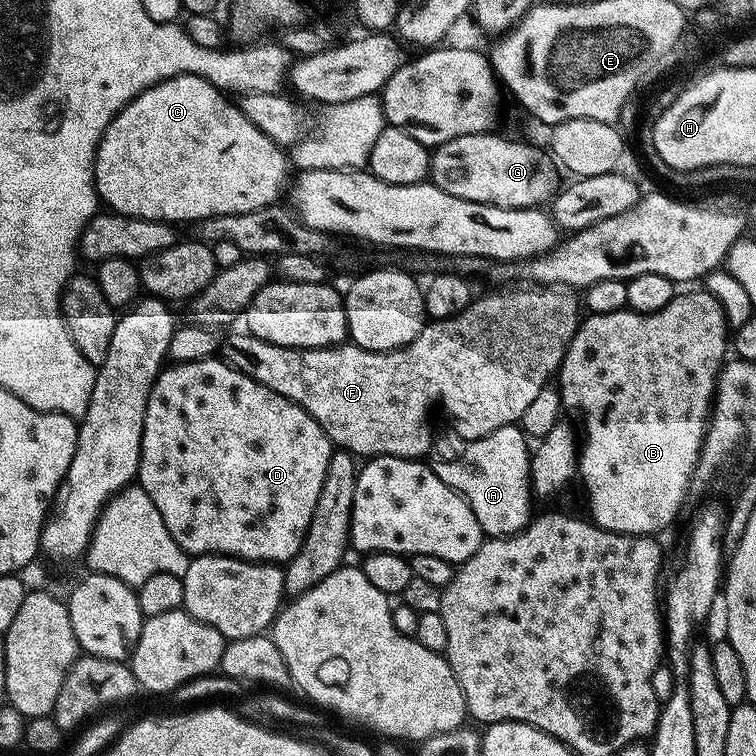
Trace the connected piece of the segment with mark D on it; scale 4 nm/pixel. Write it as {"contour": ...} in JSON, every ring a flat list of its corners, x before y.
{"contour":[[213,358,185,364,173,363,161,371,150,390,142,430,138,484,146,490,146,494,150,494,154,506,158,506,158,514,162,514,162,522,166,522,166,530,170,530,174,542,178,542,183,552,193,557,232,556,235,560,251,560,262,564,283,566,294,558,294,554,298,554,302,546,304,535,310,526,310,518,314,514,314,506,318,502,318,494,322,490,322,482,326,478,326,466,330,462,333,451,332,439,324,433,322,426,318,426,318,422,314,422,310,414,306,414,306,410,282,398,282,394,254,382,237,368,225,364,223,360]]}

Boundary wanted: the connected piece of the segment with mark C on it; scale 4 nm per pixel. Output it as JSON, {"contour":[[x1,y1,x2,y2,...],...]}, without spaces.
{"contour":[[175,76,164,80,160,84,147,88,142,94,138,94,126,107,112,119,106,126,106,130,100,139,100,145,96,147,96,161,94,162,94,182,96,183,96,195,99,203,109,212,117,212,120,216,133,216,134,218,146,218,147,220,193,220,199,222,211,216,225,216,226,214,246,214,250,210,267,208,275,205,280,196,280,191,285,191,290,180,288,168,290,160,285,149,274,143,235,103,231,104,229,97,220,89,215,88,206,78,201,76]]}

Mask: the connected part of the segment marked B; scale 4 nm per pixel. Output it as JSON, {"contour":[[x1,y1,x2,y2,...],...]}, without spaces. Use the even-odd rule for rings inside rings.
{"contour":[[707,290,684,292,673,296,672,301,657,312,642,313,625,310,601,316,589,315,581,319,574,338,564,352,564,360,558,369,558,391,561,405,580,415,584,423,582,439,579,441,578,481,588,495,588,512,591,523,607,532,617,532,623,536,656,536,663,528,668,528,676,520,684,499,688,496,688,483,693,483,696,463,700,461,700,447,704,433,708,430,708,417,712,411,712,398,716,395,716,378,725,363,724,351,730,348,730,325,722,306]]}

